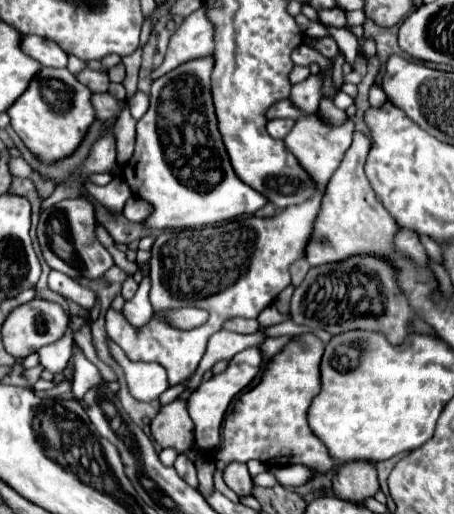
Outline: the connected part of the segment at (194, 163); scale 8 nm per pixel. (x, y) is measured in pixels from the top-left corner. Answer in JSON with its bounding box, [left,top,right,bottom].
[122,57,266,229]

